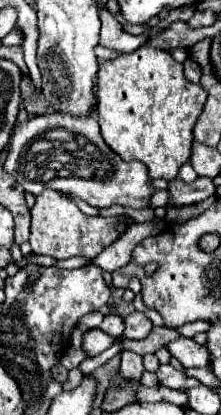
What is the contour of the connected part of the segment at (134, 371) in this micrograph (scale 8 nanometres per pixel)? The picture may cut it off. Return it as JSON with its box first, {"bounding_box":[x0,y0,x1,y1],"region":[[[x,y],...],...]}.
{"bounding_box":[119,351,145,383],"region":[[[123,351],[121,369],[119,369],[119,371],[121,371],[121,375],[123,375],[125,379],[139,383],[141,373],[145,371],[145,369],[143,369],[143,359],[141,359],[141,355],[137,355],[137,353],[133,353],[133,351]]]}

